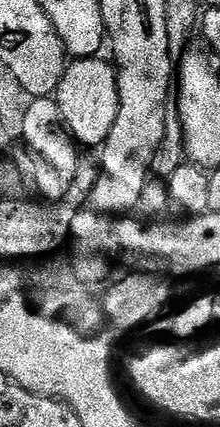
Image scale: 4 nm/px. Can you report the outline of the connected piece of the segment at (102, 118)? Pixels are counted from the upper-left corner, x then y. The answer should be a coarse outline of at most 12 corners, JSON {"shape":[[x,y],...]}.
{"shape":[[72,59],[54,92],[84,149],[103,148],[118,117],[116,68]]}

